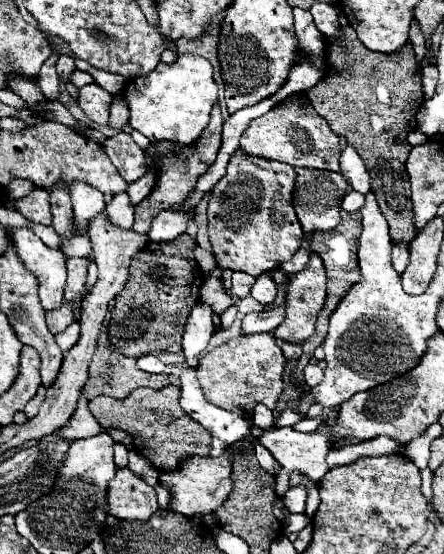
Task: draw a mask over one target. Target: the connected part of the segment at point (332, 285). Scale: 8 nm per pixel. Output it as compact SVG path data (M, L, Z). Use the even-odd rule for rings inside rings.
M342 210L342 222L336 226L334 232L314 232L314 234L312 234L310 246L312 246L312 250L314 250L316 254L320 254L322 264L324 264L324 268L326 268L326 276L328 276L328 296L326 296L326 304L324 304L322 312L318 314L316 332L302 344L304 354L302 354L302 358L300 358L298 364L296 364L294 380L292 380L296 386L304 386L304 378L302 378L304 366L306 366L308 360L314 356L314 350L316 350L318 346L322 346L322 342L326 340L326 334L328 334L328 320L330 320L332 312L336 310L336 306L340 304L340 300L348 294L348 290L350 290L354 284L358 284L358 280L362 280L360 268L358 268L358 256L356 256L360 232L362 232L362 218L360 218L360 212L344 212L344 210Z

